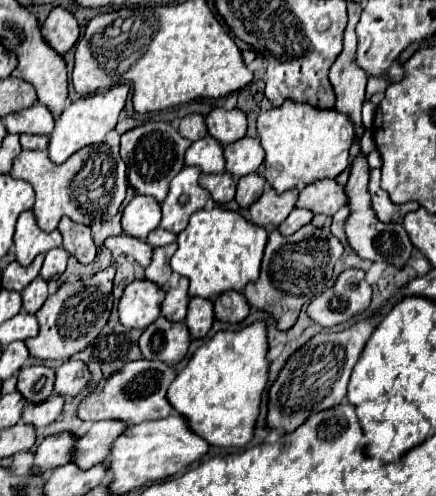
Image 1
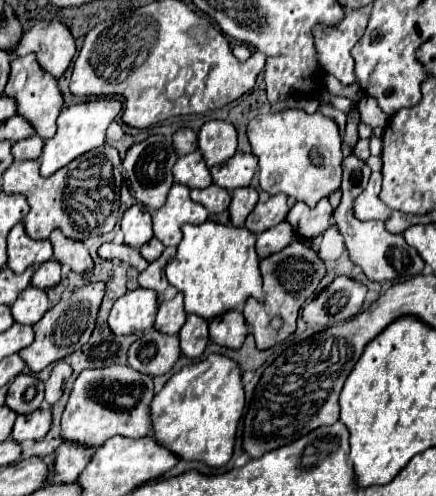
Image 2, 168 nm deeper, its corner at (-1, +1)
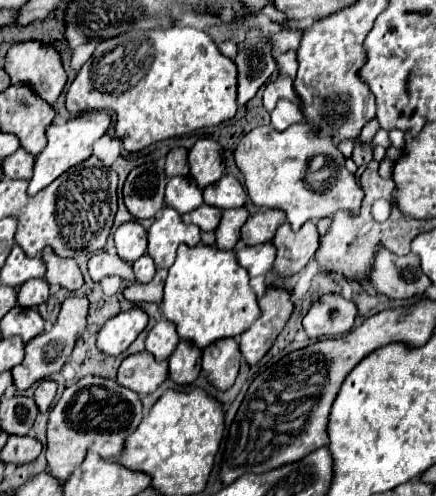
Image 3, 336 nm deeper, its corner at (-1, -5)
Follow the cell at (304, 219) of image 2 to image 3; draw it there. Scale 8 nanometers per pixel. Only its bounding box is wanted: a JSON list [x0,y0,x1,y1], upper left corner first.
[272,222,320,280]

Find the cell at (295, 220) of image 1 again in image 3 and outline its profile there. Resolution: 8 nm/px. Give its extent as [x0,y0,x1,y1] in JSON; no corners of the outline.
[236,242,276,278]

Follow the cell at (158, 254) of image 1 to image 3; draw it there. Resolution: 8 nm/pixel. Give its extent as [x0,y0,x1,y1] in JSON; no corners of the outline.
[124,270,166,304]

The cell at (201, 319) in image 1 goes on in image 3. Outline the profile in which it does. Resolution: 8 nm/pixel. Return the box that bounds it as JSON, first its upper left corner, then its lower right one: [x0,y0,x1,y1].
[168,342,200,386]

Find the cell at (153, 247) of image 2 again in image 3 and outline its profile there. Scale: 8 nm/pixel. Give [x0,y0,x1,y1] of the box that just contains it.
[132,254,156,284]

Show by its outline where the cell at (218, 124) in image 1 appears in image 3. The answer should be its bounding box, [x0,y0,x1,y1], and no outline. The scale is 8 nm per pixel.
[188,138,224,190]

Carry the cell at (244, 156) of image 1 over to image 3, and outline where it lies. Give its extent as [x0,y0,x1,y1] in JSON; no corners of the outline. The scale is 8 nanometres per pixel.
[204,174,246,210]

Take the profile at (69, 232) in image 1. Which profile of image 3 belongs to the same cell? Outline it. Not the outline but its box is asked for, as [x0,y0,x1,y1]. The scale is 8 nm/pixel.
[42,248,82,292]

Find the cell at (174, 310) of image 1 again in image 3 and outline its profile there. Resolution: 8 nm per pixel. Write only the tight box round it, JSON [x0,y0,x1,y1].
[146,320,178,360]

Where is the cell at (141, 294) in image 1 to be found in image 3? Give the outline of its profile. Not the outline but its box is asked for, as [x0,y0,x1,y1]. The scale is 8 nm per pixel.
[98,308,148,356]

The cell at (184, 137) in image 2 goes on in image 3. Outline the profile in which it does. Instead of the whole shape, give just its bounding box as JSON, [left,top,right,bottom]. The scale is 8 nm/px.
[166,148,188,178]

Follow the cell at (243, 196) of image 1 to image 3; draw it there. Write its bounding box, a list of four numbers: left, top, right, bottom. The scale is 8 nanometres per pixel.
[216,208,248,250]

